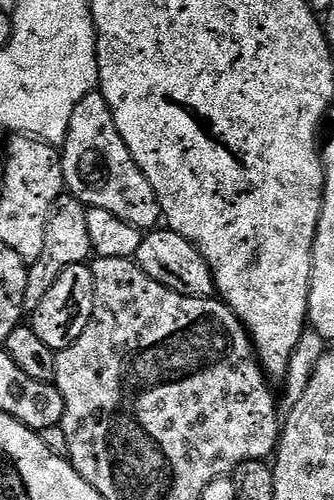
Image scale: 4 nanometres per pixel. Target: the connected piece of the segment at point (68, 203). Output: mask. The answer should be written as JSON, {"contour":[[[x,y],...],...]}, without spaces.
{"contour":[[[62,195],[49,213],[47,235],[43,238],[43,251],[39,259],[35,259],[28,266],[24,312],[29,315],[33,314],[39,307],[39,303],[43,303],[43,295],[47,295],[51,287],[55,287],[55,279],[59,279],[59,275],[63,275],[67,267],[86,264],[92,253],[91,235],[87,232],[87,206],[79,199]]]}

